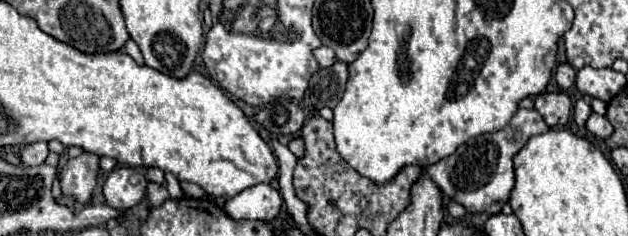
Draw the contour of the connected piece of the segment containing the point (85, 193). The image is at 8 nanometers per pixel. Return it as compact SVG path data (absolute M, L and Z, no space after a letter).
M83 152L77 158L67 160L61 168L61 190L65 196L75 198L79 204L87 206L93 198L93 190L99 182L99 156Z

